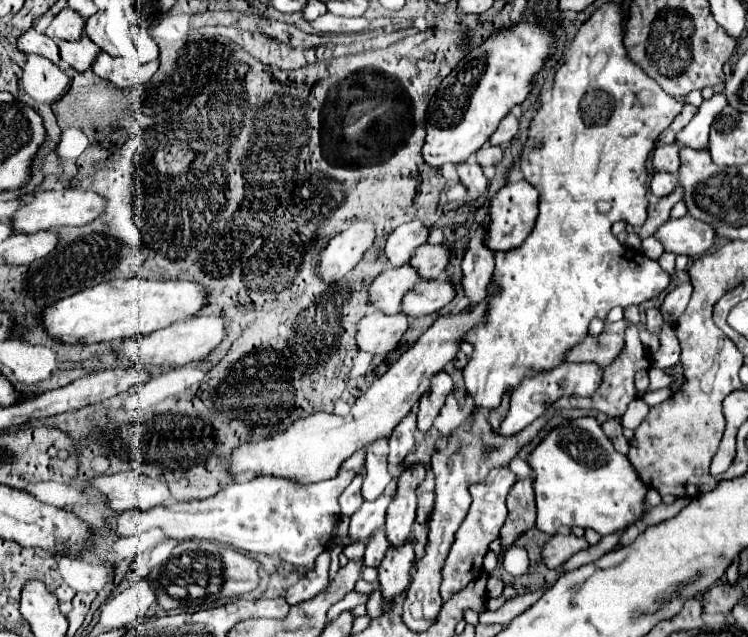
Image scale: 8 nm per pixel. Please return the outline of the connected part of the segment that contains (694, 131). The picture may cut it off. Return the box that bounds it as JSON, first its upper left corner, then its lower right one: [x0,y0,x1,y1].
[677,93,729,147]

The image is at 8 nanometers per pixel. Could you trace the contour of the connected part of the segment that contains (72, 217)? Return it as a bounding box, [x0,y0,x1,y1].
[13,189,107,233]

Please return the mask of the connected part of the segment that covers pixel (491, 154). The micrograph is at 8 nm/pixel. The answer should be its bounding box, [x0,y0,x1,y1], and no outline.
[477,141,503,169]

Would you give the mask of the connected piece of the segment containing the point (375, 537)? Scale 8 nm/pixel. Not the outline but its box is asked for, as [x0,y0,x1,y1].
[363,531,389,567]

